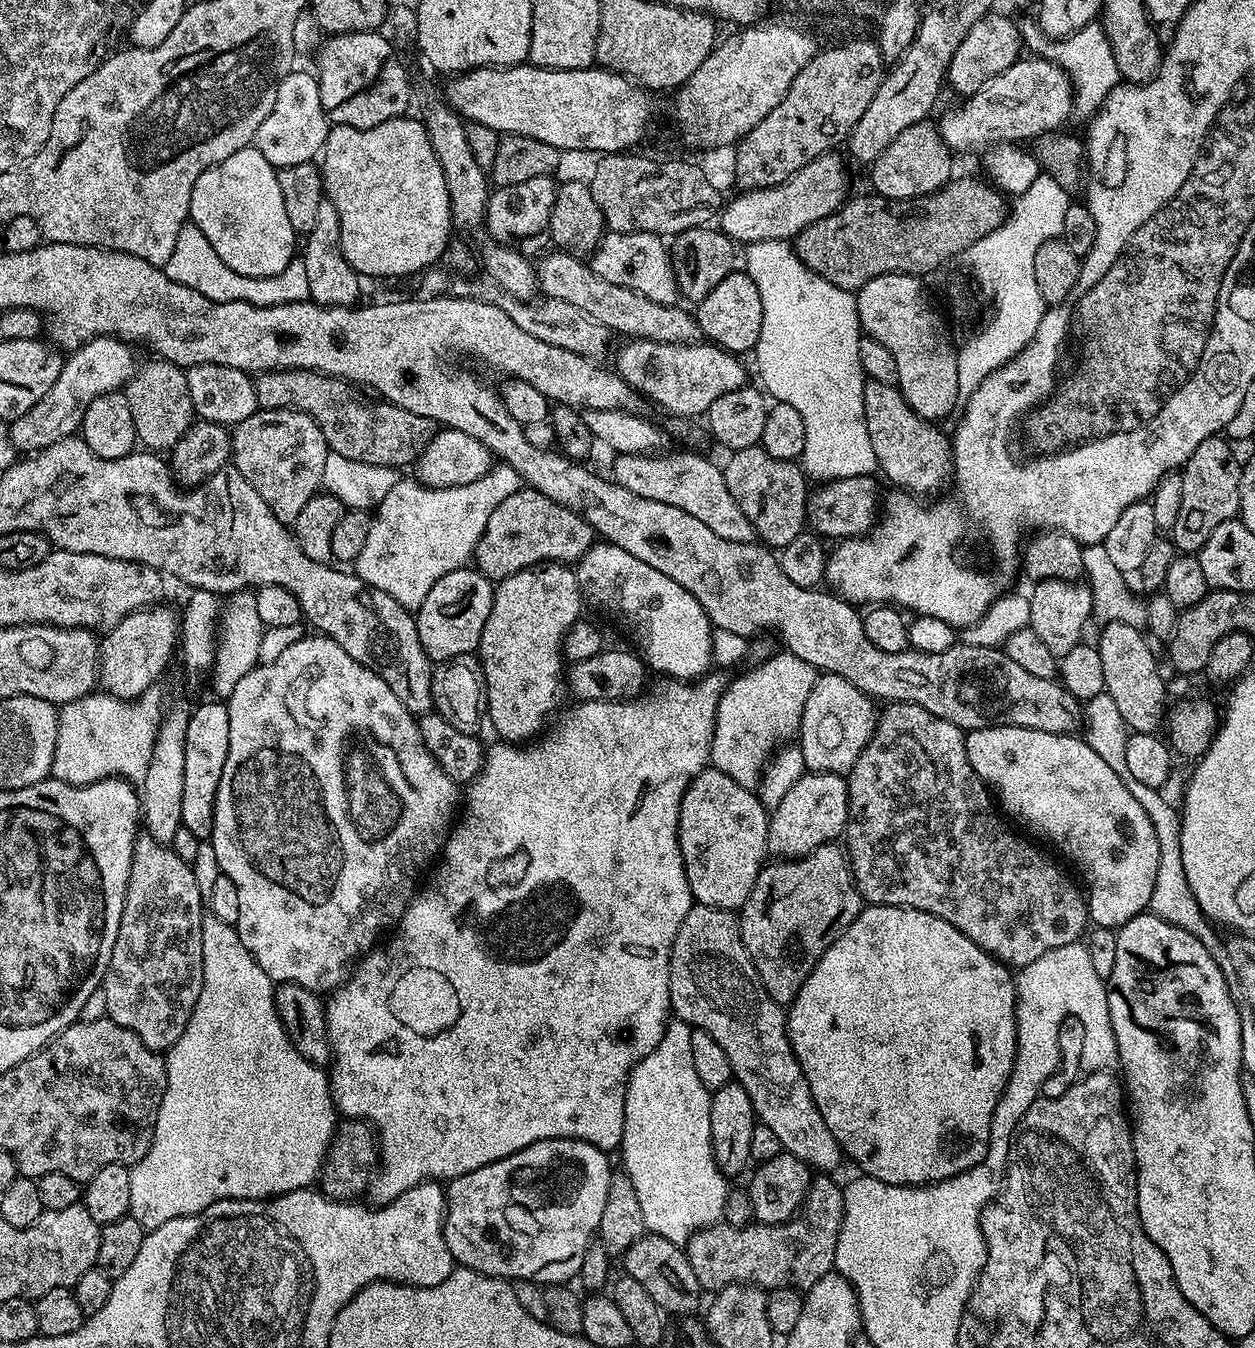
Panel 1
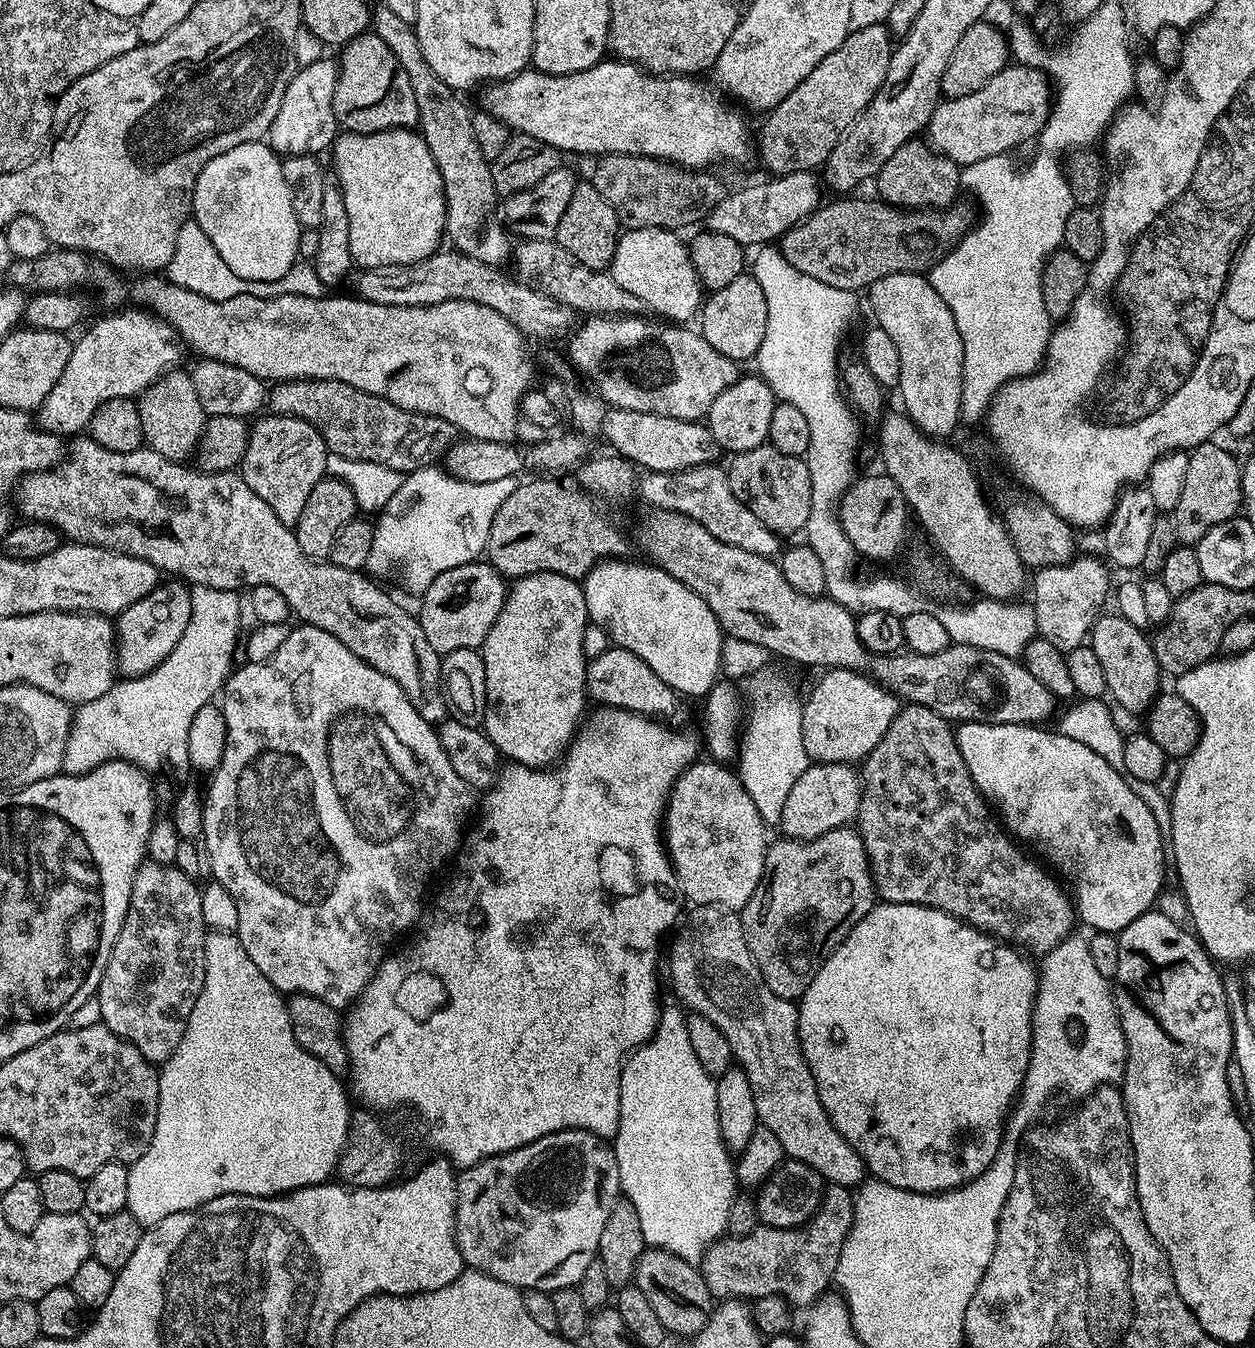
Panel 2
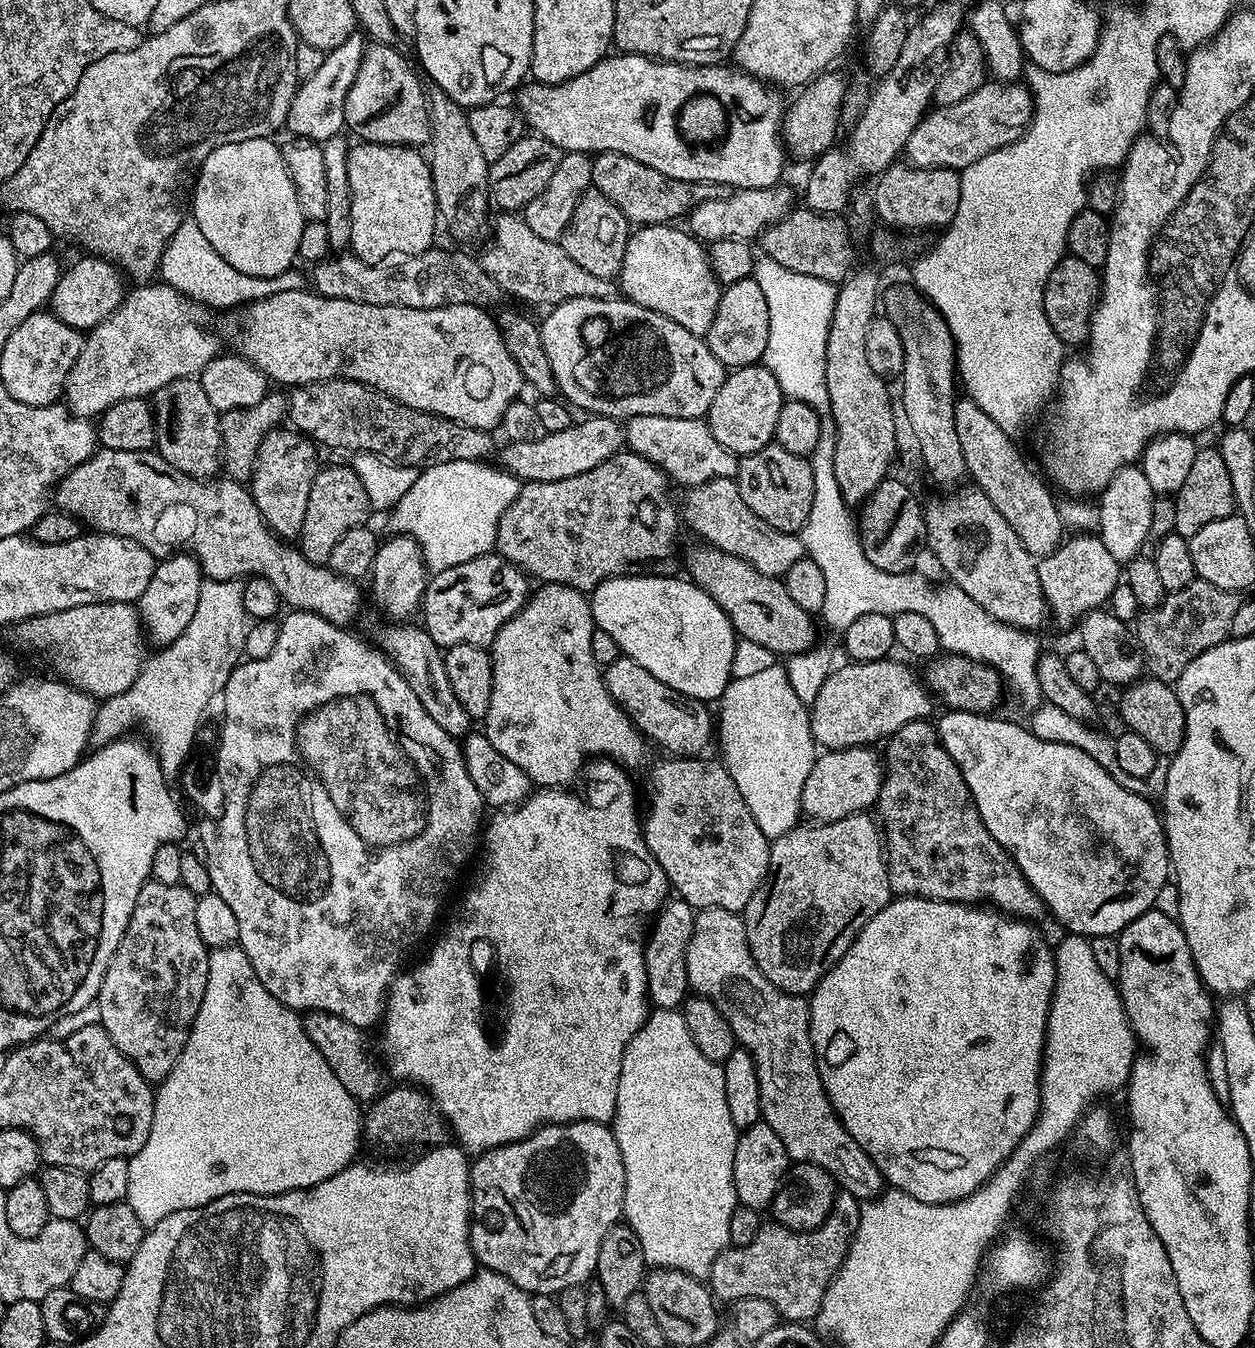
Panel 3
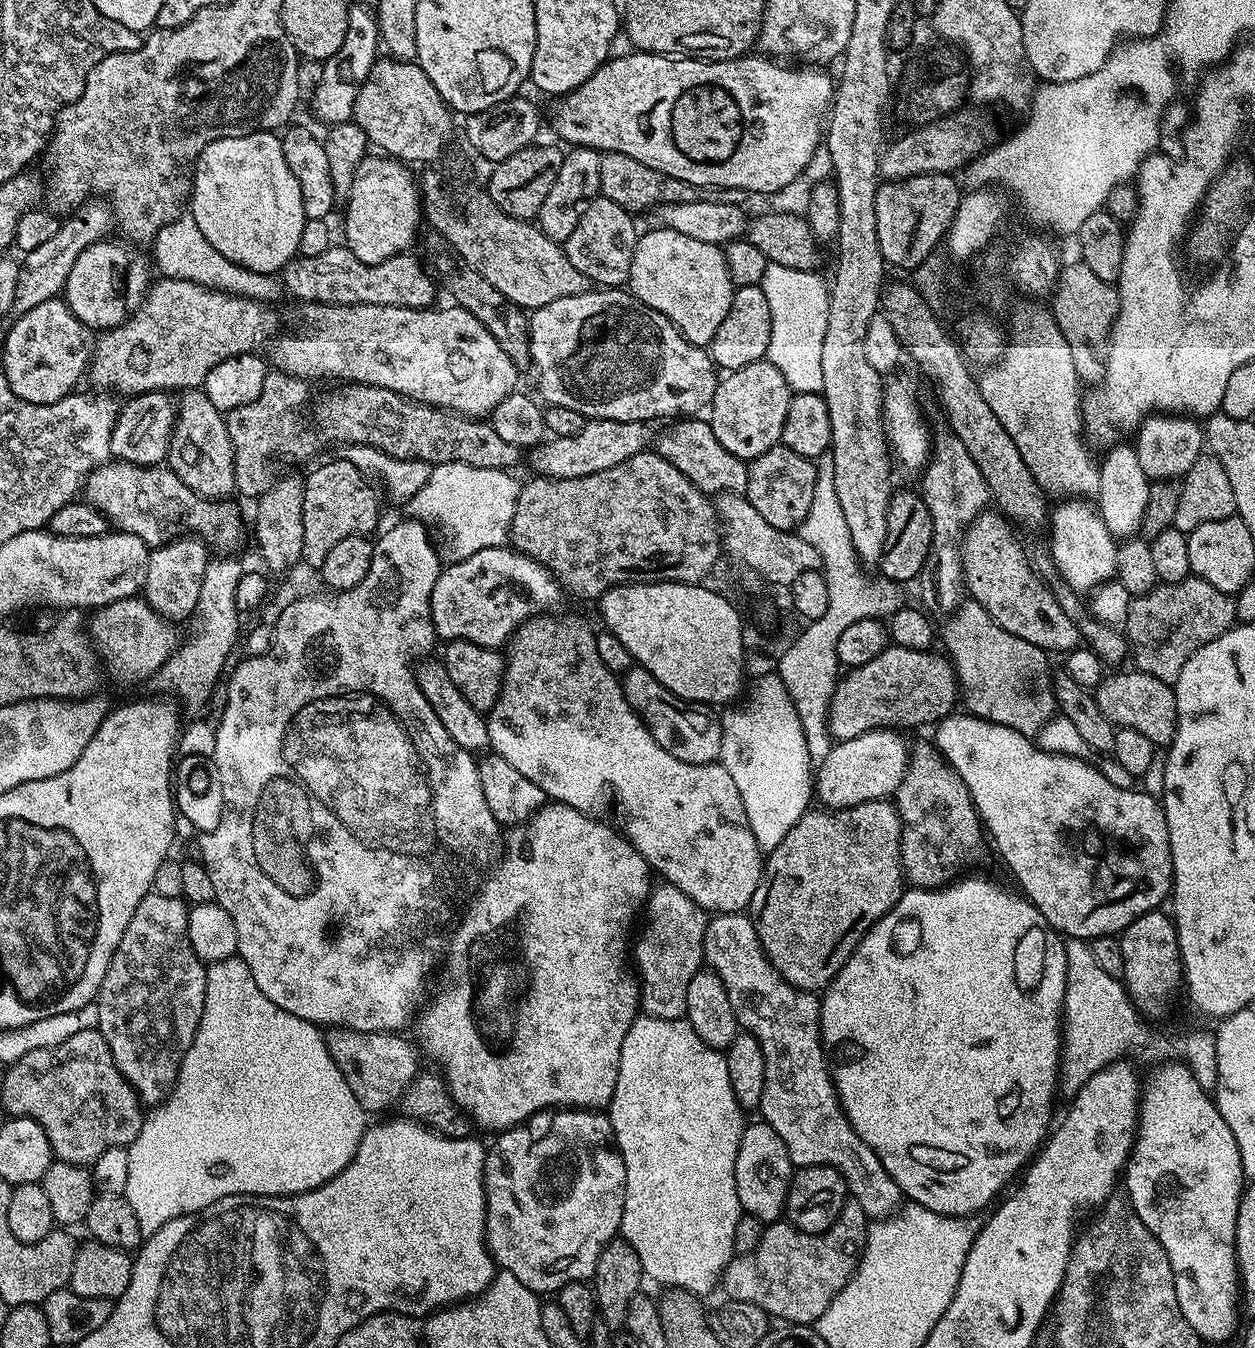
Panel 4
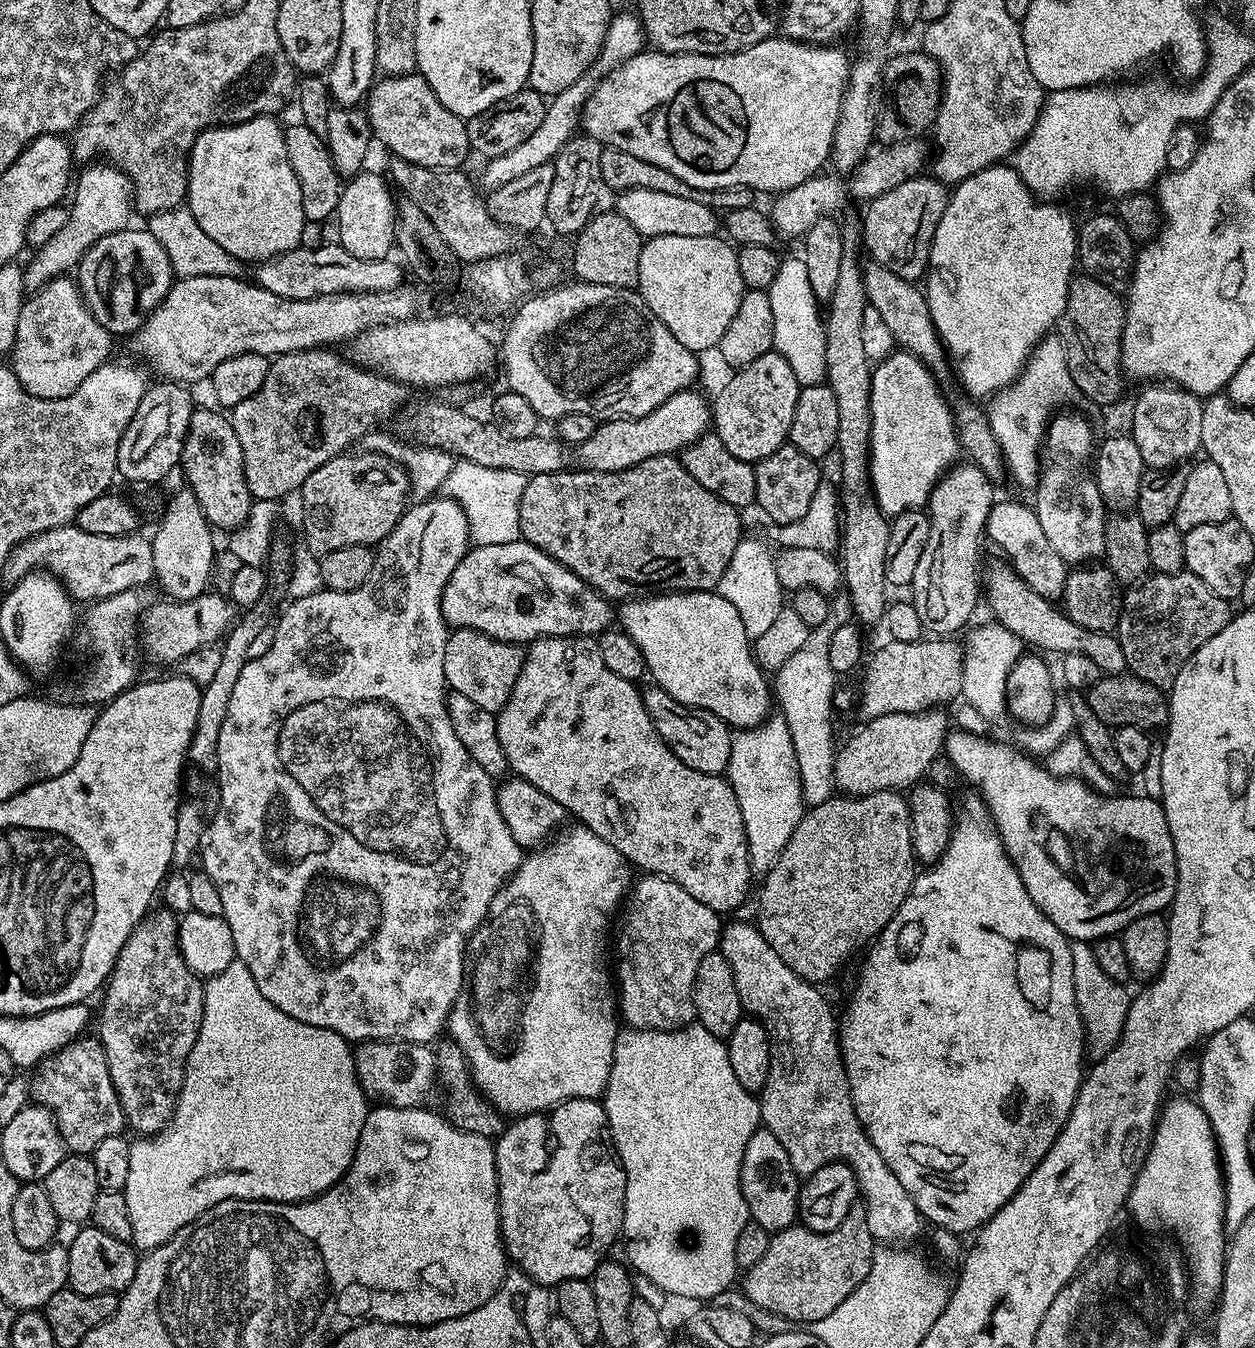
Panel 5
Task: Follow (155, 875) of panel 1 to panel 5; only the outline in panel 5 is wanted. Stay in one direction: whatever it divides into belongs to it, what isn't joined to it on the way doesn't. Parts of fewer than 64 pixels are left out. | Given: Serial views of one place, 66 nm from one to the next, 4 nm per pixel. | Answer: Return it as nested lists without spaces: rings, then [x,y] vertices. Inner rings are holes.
[[[149,911],[140,925],[132,929],[130,938],[126,938],[103,989],[104,1005],[100,1012],[98,1008],[98,1039],[104,1047],[106,1066],[110,1066],[110,1082],[114,1082],[118,1102],[122,1102],[127,1127],[144,1138],[155,1136],[172,1120],[182,1090],[186,1062],[198,1038],[204,1013],[205,981],[194,975],[182,958],[177,913],[156,911]]]

